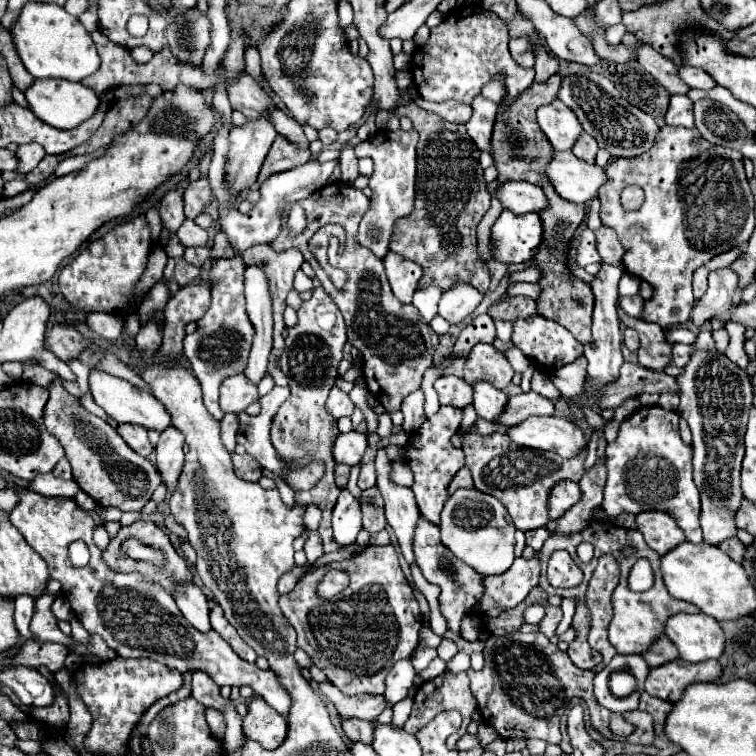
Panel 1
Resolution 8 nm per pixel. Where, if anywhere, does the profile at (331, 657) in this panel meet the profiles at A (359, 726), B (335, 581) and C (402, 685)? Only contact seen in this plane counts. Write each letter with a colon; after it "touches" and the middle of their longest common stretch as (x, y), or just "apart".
A: apart
B: touches (336, 594)
C: touches (390, 670)

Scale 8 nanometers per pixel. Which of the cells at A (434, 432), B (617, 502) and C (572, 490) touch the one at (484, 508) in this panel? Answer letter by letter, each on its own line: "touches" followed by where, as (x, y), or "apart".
A: touches (442, 508)
B: apart
C: apart

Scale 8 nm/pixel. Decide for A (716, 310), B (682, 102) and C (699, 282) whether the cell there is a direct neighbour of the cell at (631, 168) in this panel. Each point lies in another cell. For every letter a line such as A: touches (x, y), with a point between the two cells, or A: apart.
A: touches (691, 310)
B: touches (679, 126)
C: touches (691, 282)

